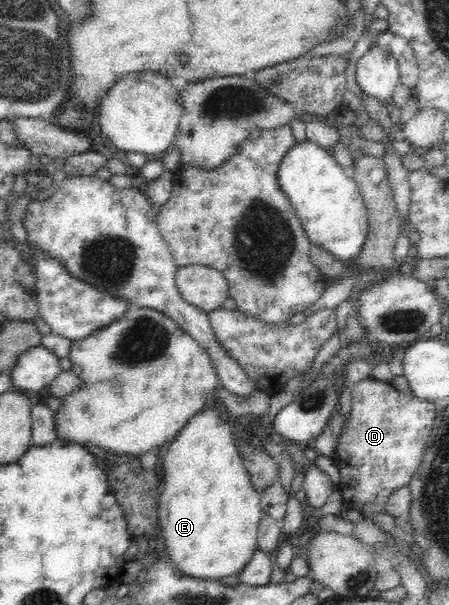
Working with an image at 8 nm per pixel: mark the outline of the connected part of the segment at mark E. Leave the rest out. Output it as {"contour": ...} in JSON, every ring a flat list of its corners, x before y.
{"contour":[[206,408,202,409,201,412,195,412,193,416,189,416,189,419,183,428,179,430,176,436,167,444,165,454,162,456,162,469,163,469,163,480,161,486,161,494,158,496,156,507,156,518,159,519,163,538,165,538,165,544,167,547,167,552,174,565,184,574,190,577,195,577,197,579,213,579,220,580,223,576,233,576,239,571,245,568,245,564,251,560,255,548,258,546,258,528,260,525,260,520,264,514,263,509,261,509,261,492,257,492,252,486,250,481,249,473,244,465,243,457,240,453,240,448,238,448,237,441,237,427,236,430,231,422,225,421,221,415,217,412,217,409]]}

